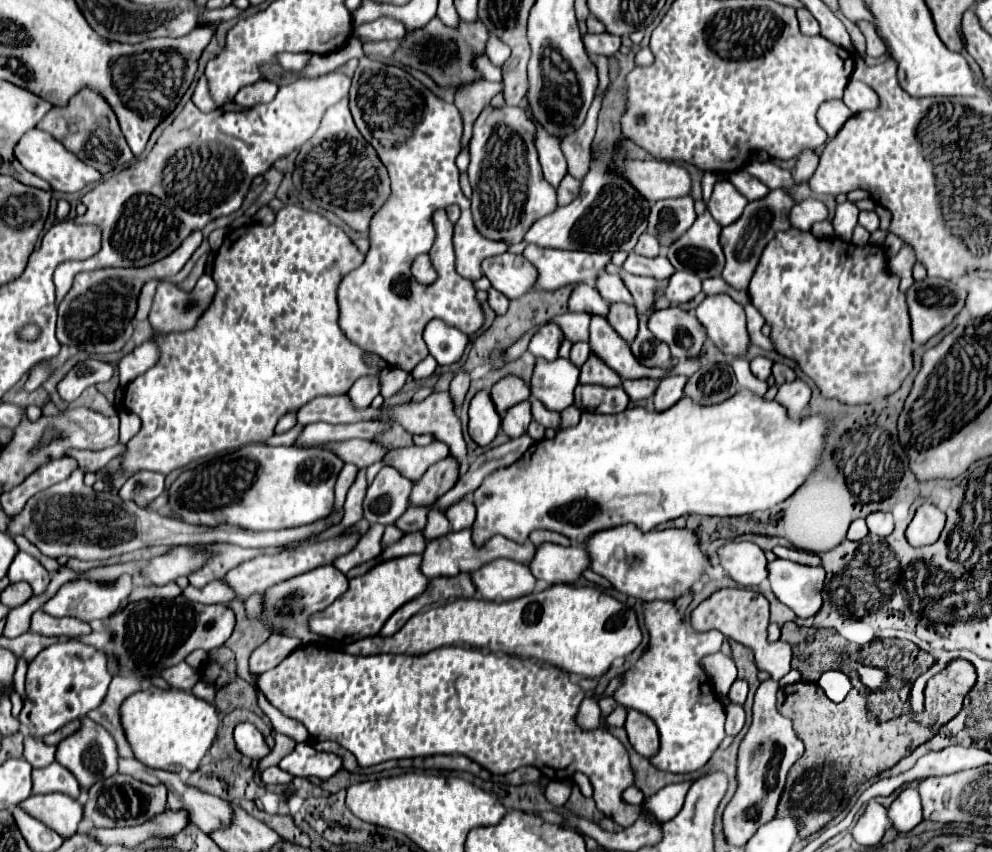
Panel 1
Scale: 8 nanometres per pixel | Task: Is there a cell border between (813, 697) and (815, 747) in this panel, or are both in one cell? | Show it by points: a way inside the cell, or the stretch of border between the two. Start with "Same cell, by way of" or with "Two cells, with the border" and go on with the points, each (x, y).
Same cell, by way of (803, 722)

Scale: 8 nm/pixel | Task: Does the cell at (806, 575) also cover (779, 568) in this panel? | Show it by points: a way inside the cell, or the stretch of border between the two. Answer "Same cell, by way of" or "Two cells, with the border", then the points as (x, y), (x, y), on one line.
Same cell, by way of (793, 570)

